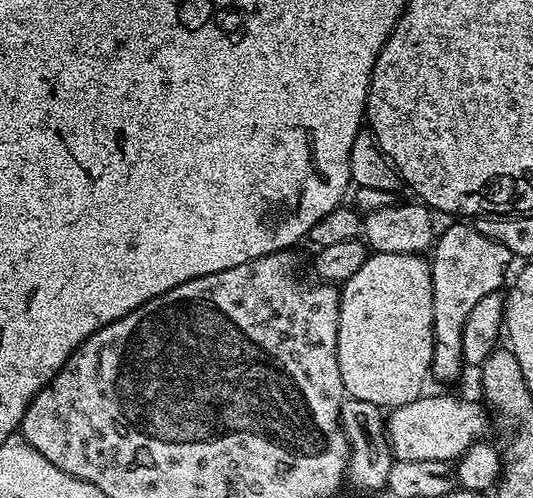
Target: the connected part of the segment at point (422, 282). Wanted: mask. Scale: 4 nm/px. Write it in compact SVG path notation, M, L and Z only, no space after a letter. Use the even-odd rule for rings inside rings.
M371 252L367 257L365 266L353 274L341 286L339 293L339 325L337 326L337 366L341 370L343 391L352 400L373 402L373 406L384 410L400 408L424 395L423 383L429 380L431 359L433 358L433 282L431 281L431 262L426 255L414 252L413 254L385 254L384 252Z

